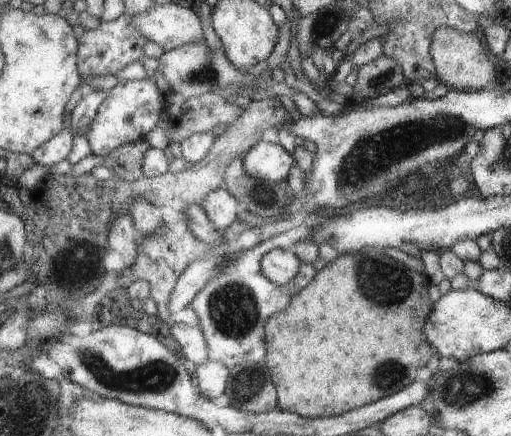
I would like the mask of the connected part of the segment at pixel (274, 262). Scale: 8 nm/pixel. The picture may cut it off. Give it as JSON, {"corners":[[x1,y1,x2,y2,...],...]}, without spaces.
{"corners":[[272,249,260,262,261,274,276,286,285,285,299,269,299,262,290,249]]}

